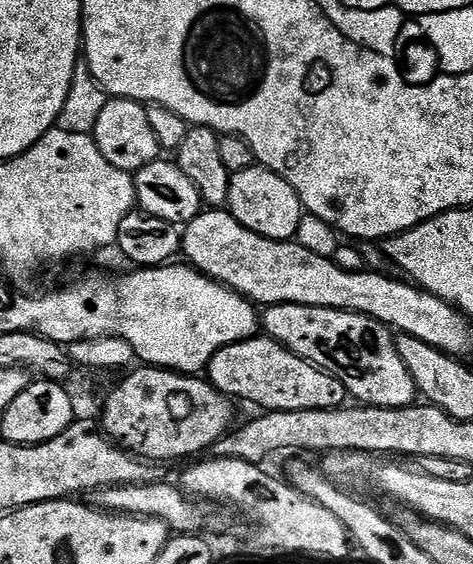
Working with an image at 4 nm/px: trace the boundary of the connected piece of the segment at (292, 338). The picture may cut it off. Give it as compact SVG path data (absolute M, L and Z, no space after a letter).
M274 303L264 308L263 331L268 338L274 339L277 343L282 343L291 353L303 357L309 363L313 363L319 369L323 369L327 374L333 375L339 381L343 381L346 392L348 392L352 398L354 395L354 397L357 398L354 400L356 400L358 404L371 407L407 407L418 398L419 392L415 381L411 377L411 373L407 373L407 365L403 365L403 357L399 357L399 353L397 352L394 332L377 319L372 319L366 315L357 315L354 311L336 311L335 309L327 309L326 307L308 307L307 305L299 305L298 303Z

